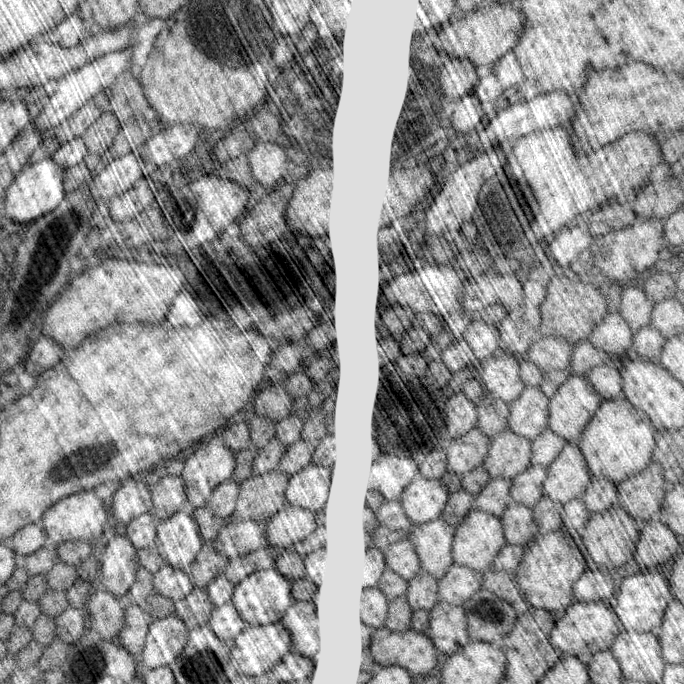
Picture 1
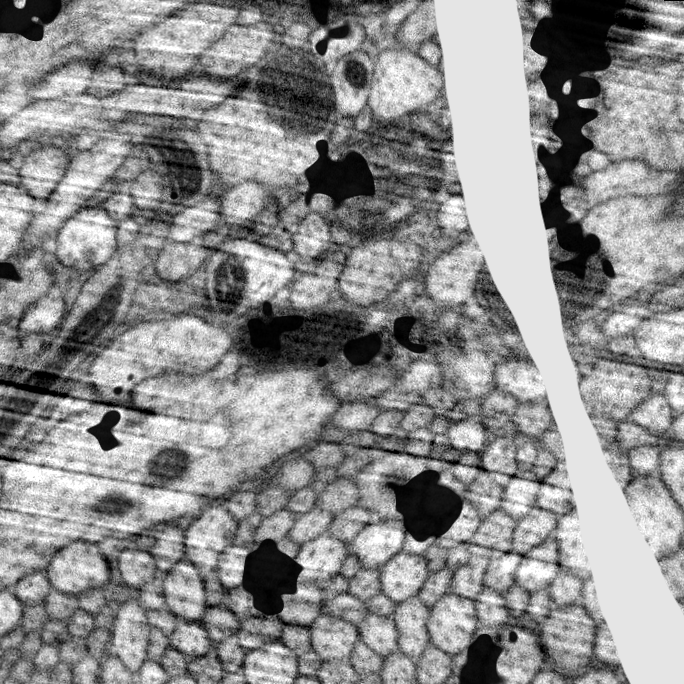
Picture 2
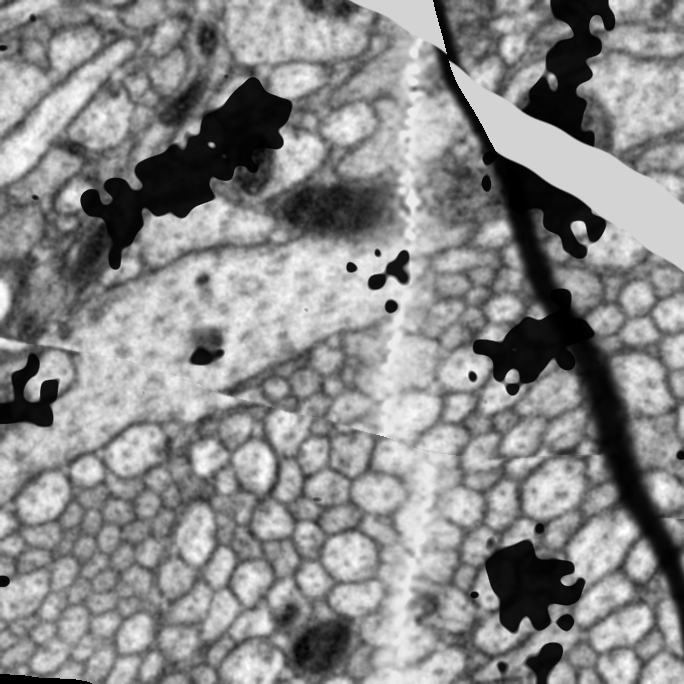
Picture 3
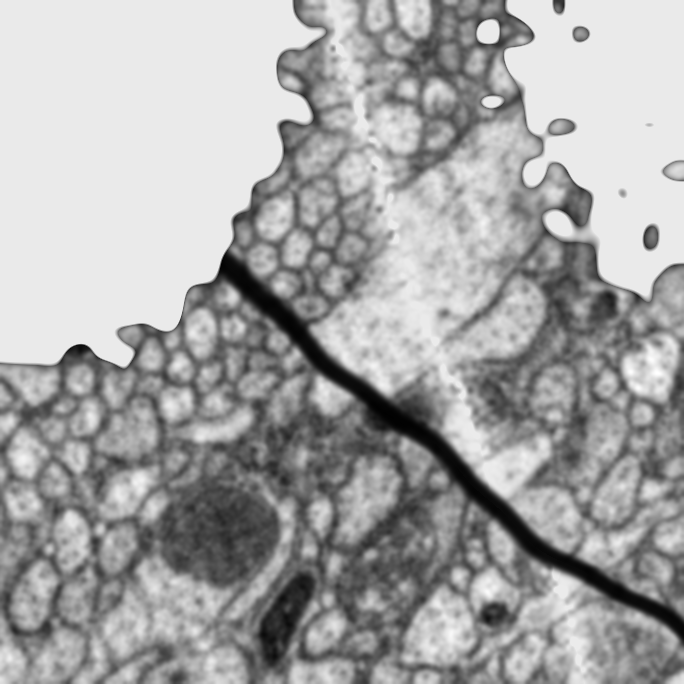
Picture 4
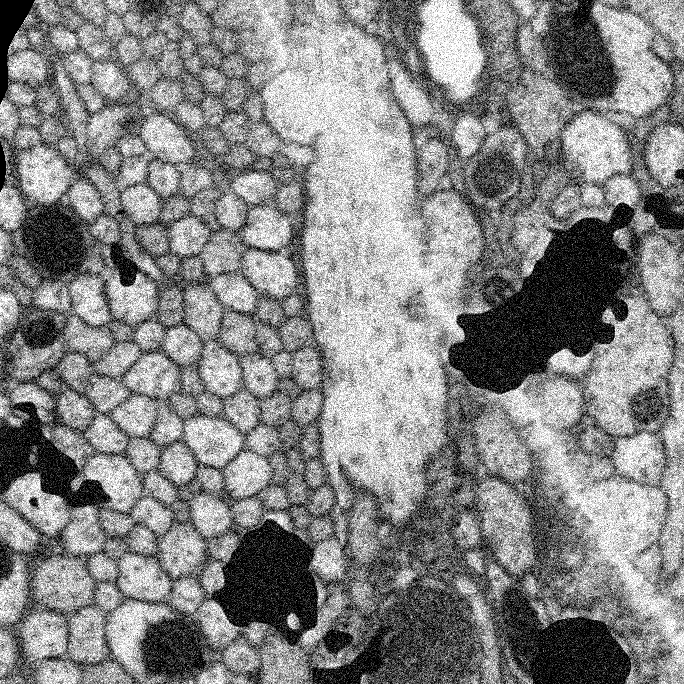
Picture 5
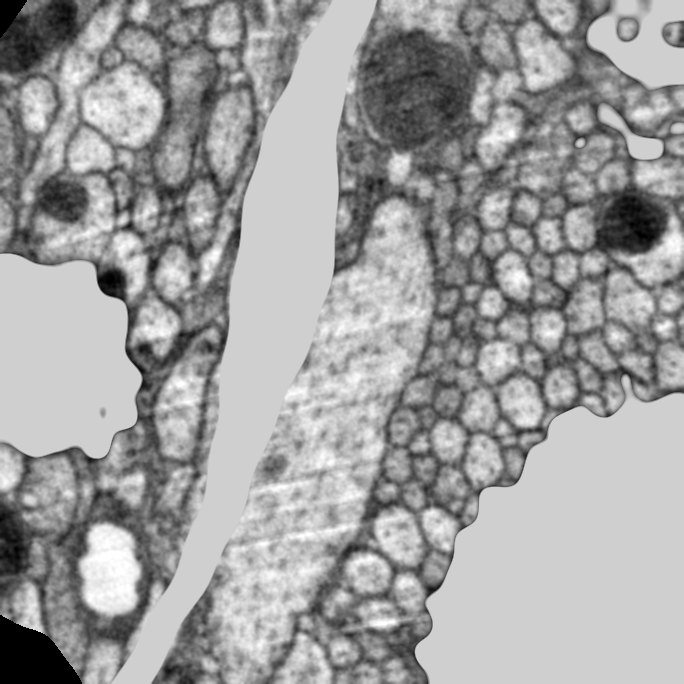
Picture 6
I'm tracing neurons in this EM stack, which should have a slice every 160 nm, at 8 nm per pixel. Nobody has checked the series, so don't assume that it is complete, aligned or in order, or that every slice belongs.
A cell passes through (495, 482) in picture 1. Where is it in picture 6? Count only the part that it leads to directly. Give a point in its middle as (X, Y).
(594, 350)

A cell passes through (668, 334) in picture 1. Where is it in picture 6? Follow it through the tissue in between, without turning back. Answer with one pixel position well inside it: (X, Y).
(646, 104)

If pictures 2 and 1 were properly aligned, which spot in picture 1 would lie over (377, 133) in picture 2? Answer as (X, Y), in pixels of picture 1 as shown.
(323, 53)

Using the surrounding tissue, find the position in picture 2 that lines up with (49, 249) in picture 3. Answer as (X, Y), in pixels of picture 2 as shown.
(20, 375)

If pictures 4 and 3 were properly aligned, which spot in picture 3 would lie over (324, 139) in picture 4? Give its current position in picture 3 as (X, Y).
(325, 497)

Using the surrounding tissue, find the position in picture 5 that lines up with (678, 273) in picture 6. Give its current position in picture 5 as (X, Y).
(103, 626)

